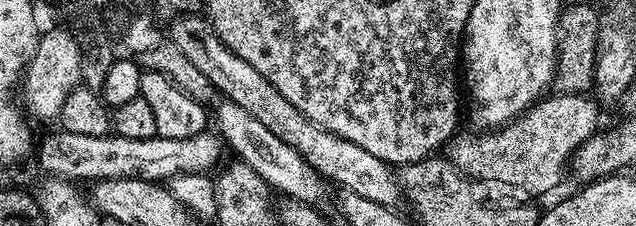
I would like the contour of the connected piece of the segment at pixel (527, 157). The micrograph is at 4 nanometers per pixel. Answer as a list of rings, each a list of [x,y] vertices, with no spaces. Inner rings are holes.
[[[560,93],[547,95],[535,102],[530,109],[520,113],[513,121],[496,128],[494,131],[475,131],[479,133],[463,133],[451,138],[449,142],[449,160],[460,173],[477,181],[496,181],[509,183],[509,187],[517,187],[529,195],[547,193],[559,185],[563,177],[563,168],[568,168],[573,154],[580,145],[584,145],[597,132],[595,124],[599,121],[599,113],[595,110],[596,102],[590,96],[577,93]]]

